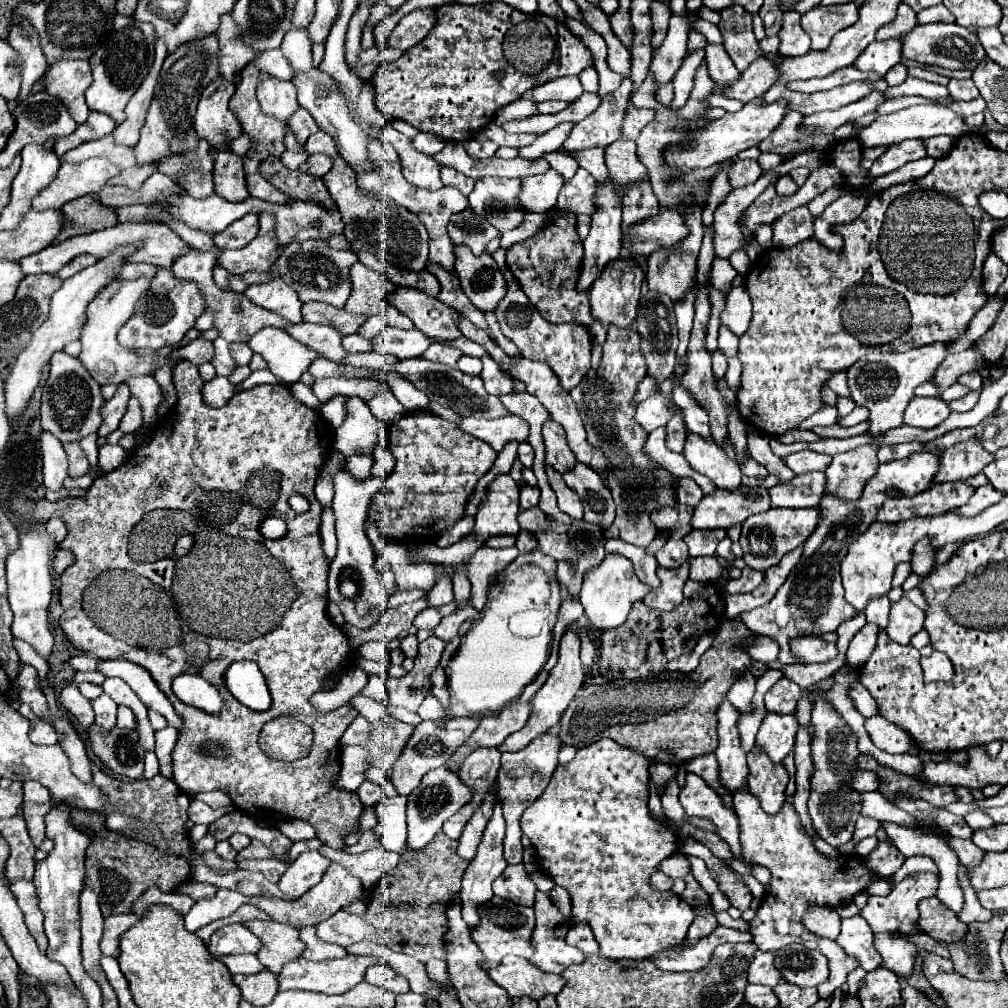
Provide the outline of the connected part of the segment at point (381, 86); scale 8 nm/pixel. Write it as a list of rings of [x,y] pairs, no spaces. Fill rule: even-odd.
[[[453,2],[439,6],[435,14],[437,22],[425,40],[399,60],[379,66],[373,84],[385,114],[415,126],[419,132],[467,142],[493,120],[499,108],[531,90],[535,78],[519,74],[503,56],[505,32],[511,28],[511,6],[503,2],[475,6]],[[497,72],[503,72],[503,76],[499,78]],[[470,120],[478,120],[478,127]],[[479,120],[485,120],[482,127]]]

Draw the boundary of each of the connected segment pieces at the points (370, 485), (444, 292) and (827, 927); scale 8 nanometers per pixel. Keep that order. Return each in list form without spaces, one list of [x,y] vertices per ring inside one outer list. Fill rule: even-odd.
[[[339,472],[335,474],[335,498],[333,498],[333,512],[337,518],[337,556],[331,562],[329,568],[329,600],[335,602],[341,610],[341,614],[345,616],[347,624],[353,624],[361,630],[371,628],[381,614],[387,610],[387,594],[383,590],[381,584],[381,574],[373,568],[373,560],[375,560],[375,548],[369,542],[367,534],[365,534],[365,520],[367,520],[367,508],[371,504],[373,494],[379,492],[379,488],[383,486],[383,480],[377,476],[369,476],[365,480],[357,480],[355,476],[351,476],[349,472]],[[343,580],[351,580],[357,586],[355,596],[345,596],[339,590],[339,584]]]
[[[429,264],[429,268],[431,268],[431,272],[433,272],[433,274],[439,278],[439,282],[441,282],[439,300],[441,300],[443,304],[447,304],[449,308],[457,310],[463,318],[467,318],[467,320],[469,320],[471,324],[475,324],[479,330],[485,330],[485,332],[491,336],[491,340],[495,340],[493,334],[491,334],[491,330],[489,330],[489,326],[487,326],[487,320],[485,320],[483,312],[477,312],[477,308],[473,308],[473,304],[469,304],[469,300],[465,300],[465,294],[461,292],[461,286],[457,284],[457,276],[455,276],[455,274],[449,274],[449,272],[441,270],[441,268],[437,268],[435,264]]]
[[[809,904],[809,910],[803,914],[801,922],[809,932],[817,934],[819,938],[829,938],[829,940],[835,940],[841,926],[841,918],[833,908],[815,906],[815,904]]]

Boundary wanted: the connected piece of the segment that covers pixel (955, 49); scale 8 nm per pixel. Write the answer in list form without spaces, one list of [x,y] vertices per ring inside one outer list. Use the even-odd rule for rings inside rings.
[[[955,22],[953,24],[925,24],[913,28],[905,38],[905,50],[903,56],[917,60],[917,62],[927,62],[927,64],[937,64],[941,68],[949,70],[975,70],[981,62],[987,60],[987,54],[977,38],[977,34],[969,28],[961,28]]]

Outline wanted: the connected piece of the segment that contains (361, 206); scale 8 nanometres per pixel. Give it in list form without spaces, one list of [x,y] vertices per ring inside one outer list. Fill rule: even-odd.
[[[317,132],[310,136],[305,144],[308,154],[327,154],[333,160],[333,168],[329,174],[323,176],[323,182],[339,206],[339,212],[345,222],[345,238],[351,242],[353,250],[365,250],[373,252],[377,258],[385,260],[391,266],[397,266],[401,270],[413,270],[413,272],[423,272],[427,252],[429,252],[429,236],[425,232],[425,226],[417,220],[417,216],[409,214],[409,210],[397,206],[393,200],[377,194],[367,194],[361,192],[355,184],[355,172],[351,166],[341,158],[336,144],[325,132]]]

